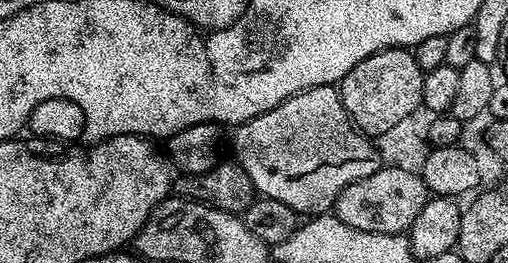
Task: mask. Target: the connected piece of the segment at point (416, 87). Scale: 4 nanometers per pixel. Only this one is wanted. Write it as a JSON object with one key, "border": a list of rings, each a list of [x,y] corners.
{"border":[[[391,47],[385,51],[374,53],[370,57],[366,57],[358,65],[354,65],[354,69],[350,69],[350,73],[346,73],[346,77],[340,80],[338,90],[340,92],[340,100],[346,109],[346,113],[352,122],[369,137],[377,137],[382,133],[386,133],[388,129],[394,128],[399,122],[404,121],[414,109],[418,109],[422,104],[422,81],[424,80],[424,70],[418,65],[415,54],[411,50],[403,47]]]}

